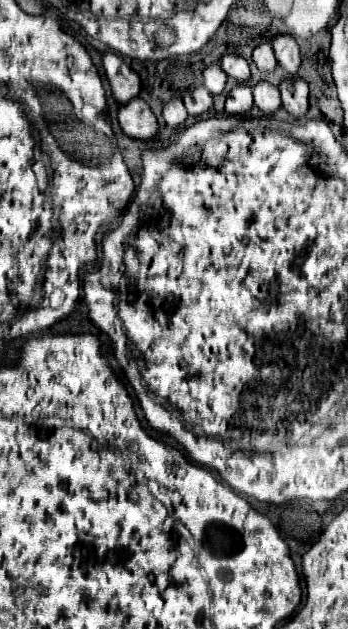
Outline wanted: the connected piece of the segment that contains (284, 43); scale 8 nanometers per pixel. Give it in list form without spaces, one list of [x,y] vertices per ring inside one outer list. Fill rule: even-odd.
[[[275,34],[271,38],[271,44],[273,44],[273,52],[275,52],[279,66],[291,74],[297,74],[301,56],[299,56],[299,46],[297,46],[295,38],[291,34]]]

